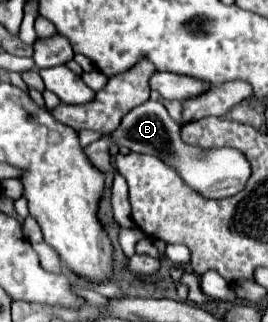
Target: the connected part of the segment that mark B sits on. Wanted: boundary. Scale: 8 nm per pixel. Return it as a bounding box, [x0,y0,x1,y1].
[111,100,251,200]

